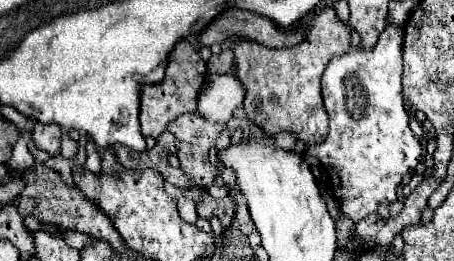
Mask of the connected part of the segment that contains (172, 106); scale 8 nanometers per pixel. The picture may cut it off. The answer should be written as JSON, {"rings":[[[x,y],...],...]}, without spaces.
{"rings":[[[179,41],[175,51],[171,53],[169,67],[163,83],[145,85],[141,97],[141,131],[145,137],[159,137],[171,119],[181,113],[191,113],[197,109],[197,95],[207,75],[207,63],[197,55],[189,41]]]}

